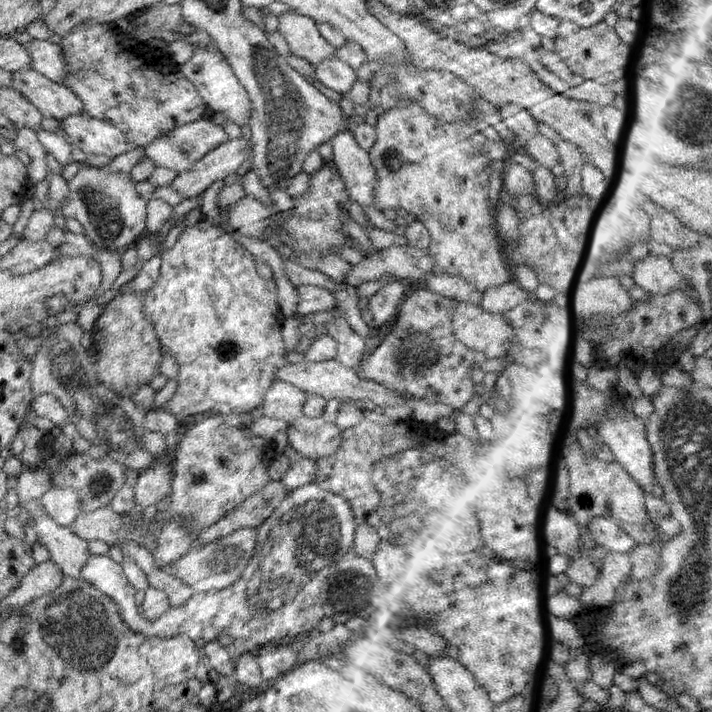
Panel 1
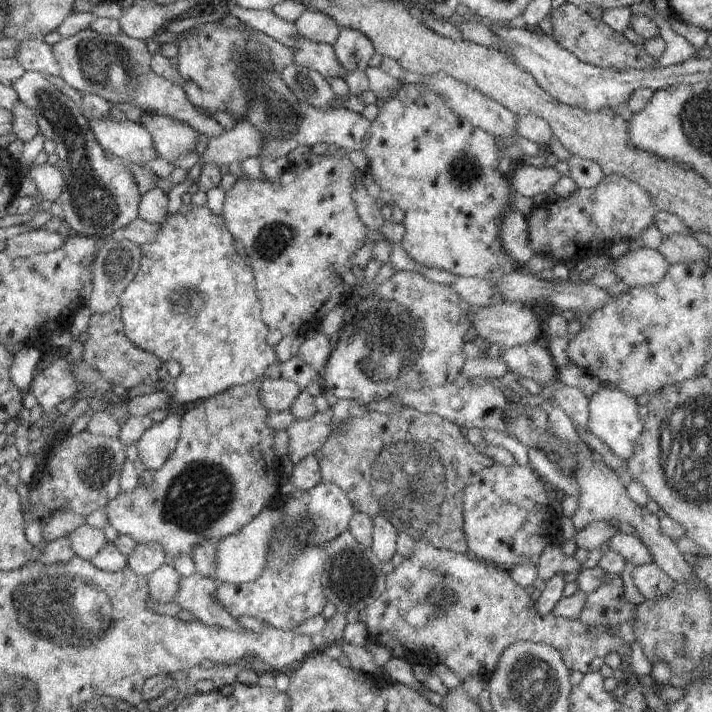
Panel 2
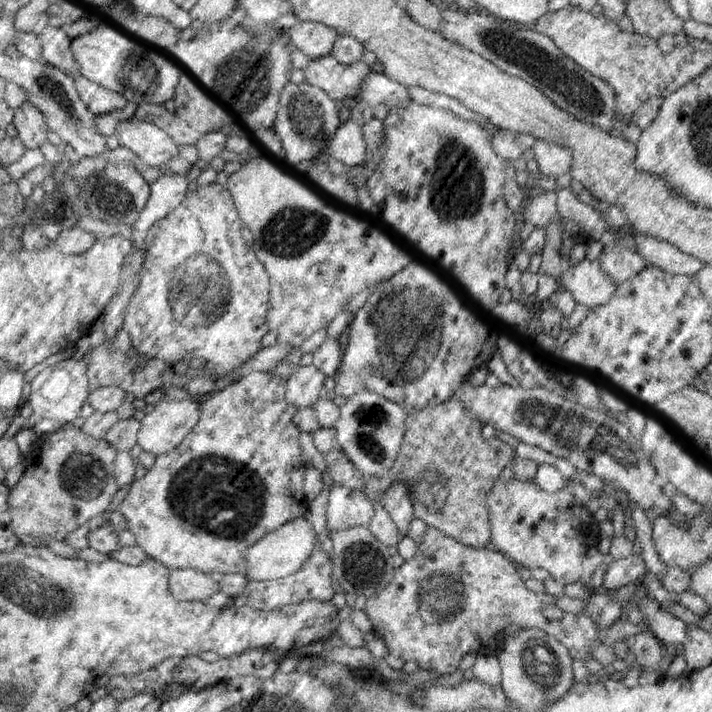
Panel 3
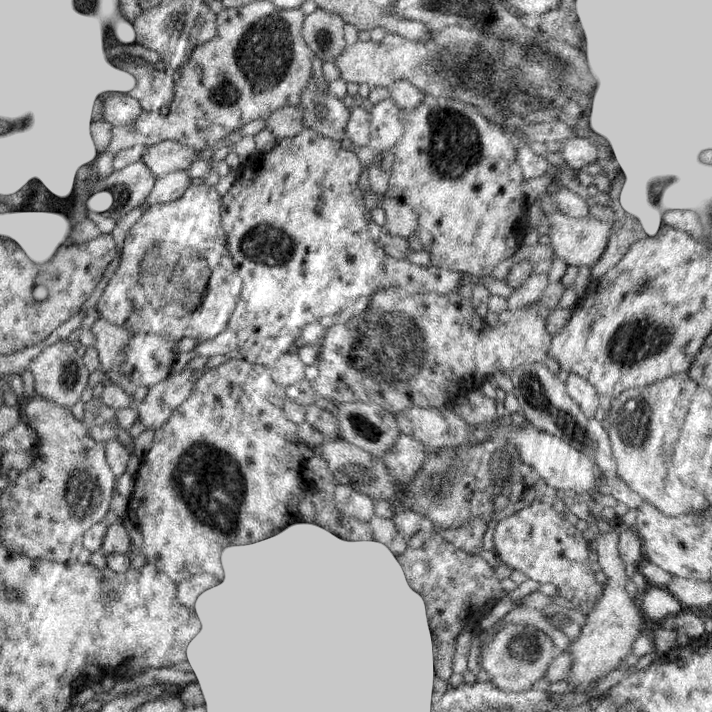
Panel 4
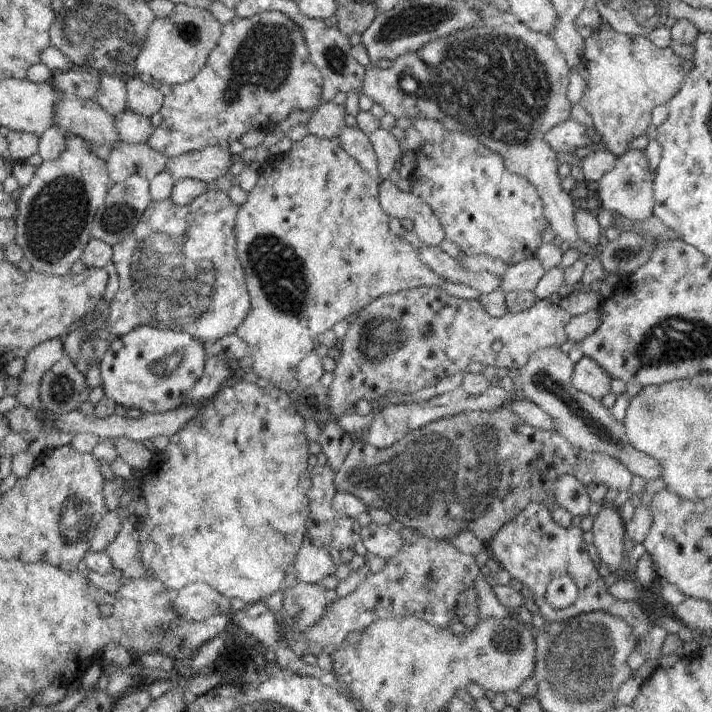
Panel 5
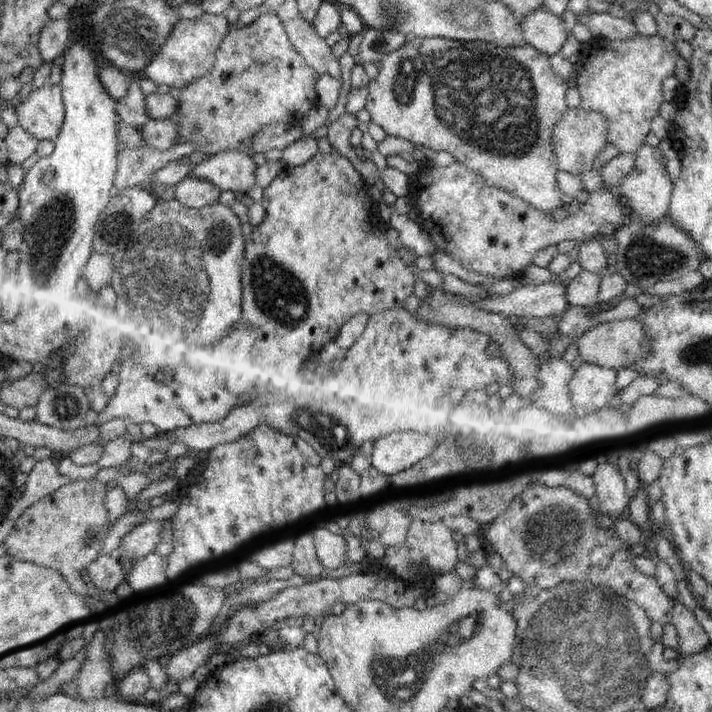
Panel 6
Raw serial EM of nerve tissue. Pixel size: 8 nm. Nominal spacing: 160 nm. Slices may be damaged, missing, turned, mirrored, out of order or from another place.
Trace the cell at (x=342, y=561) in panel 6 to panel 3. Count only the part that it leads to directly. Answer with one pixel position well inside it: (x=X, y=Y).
(x=284, y=553)

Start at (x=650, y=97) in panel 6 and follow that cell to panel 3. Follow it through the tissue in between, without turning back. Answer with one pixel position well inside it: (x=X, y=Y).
(x=634, y=66)

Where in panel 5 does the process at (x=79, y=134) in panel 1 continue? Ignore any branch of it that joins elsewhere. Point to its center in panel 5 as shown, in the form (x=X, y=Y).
(x=213, y=162)

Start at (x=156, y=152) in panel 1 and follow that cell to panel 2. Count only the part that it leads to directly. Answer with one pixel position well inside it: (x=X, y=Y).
(x=172, y=139)

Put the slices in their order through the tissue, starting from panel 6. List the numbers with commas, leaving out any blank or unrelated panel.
6, 5, 4, 3, 2, 1

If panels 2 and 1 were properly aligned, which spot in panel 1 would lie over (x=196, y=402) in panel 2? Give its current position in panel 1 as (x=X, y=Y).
(x=206, y=410)

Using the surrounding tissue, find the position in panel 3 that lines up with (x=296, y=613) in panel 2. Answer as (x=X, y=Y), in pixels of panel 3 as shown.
(x=312, y=608)

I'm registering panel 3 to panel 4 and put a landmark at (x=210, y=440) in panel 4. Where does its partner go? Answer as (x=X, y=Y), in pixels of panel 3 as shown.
(x=227, y=457)

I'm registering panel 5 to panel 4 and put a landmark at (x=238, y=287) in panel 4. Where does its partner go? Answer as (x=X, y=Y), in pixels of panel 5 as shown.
(x=249, y=295)

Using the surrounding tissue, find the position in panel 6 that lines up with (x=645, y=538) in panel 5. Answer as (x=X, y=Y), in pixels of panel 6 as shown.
(x=652, y=501)

